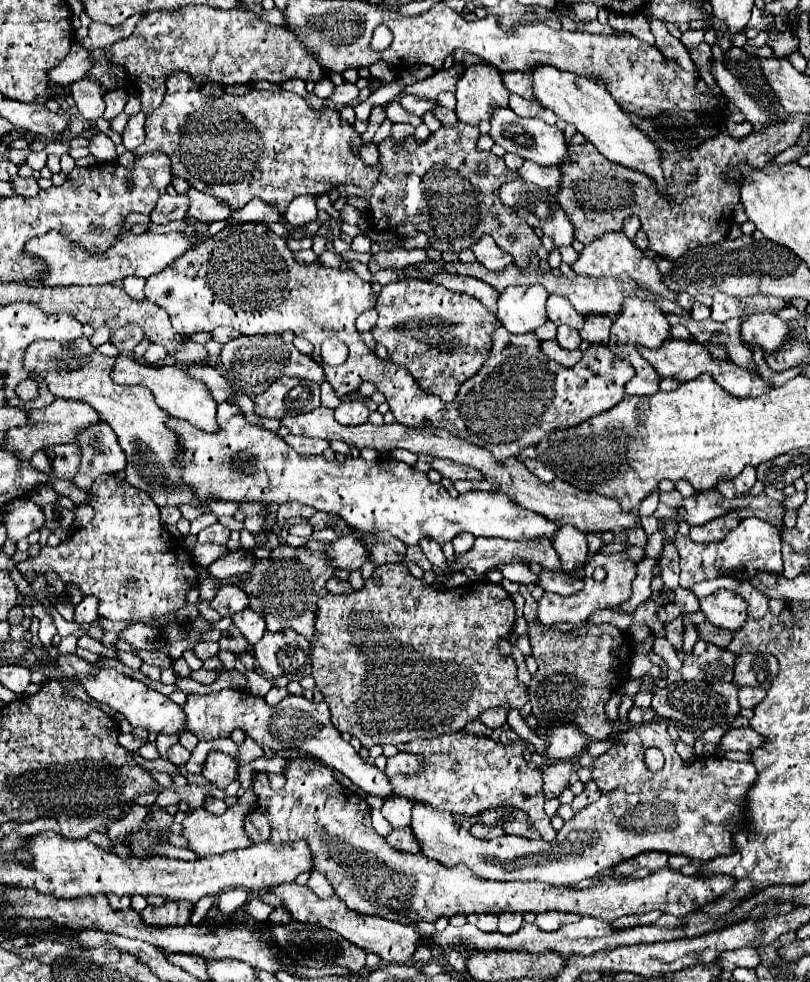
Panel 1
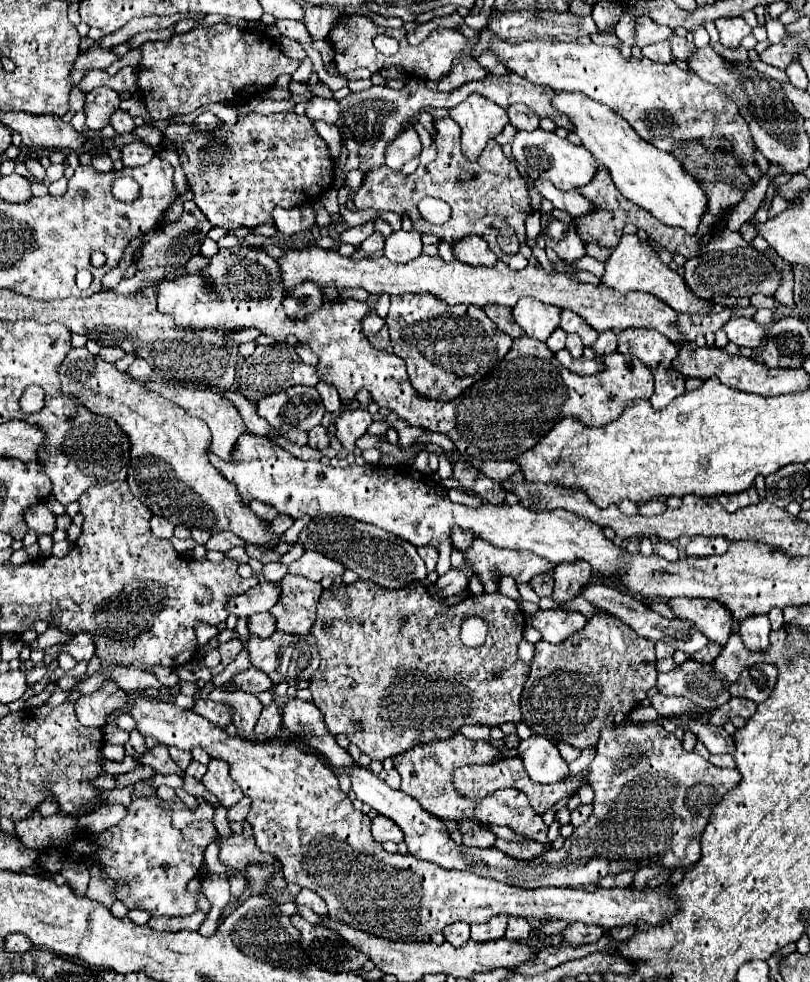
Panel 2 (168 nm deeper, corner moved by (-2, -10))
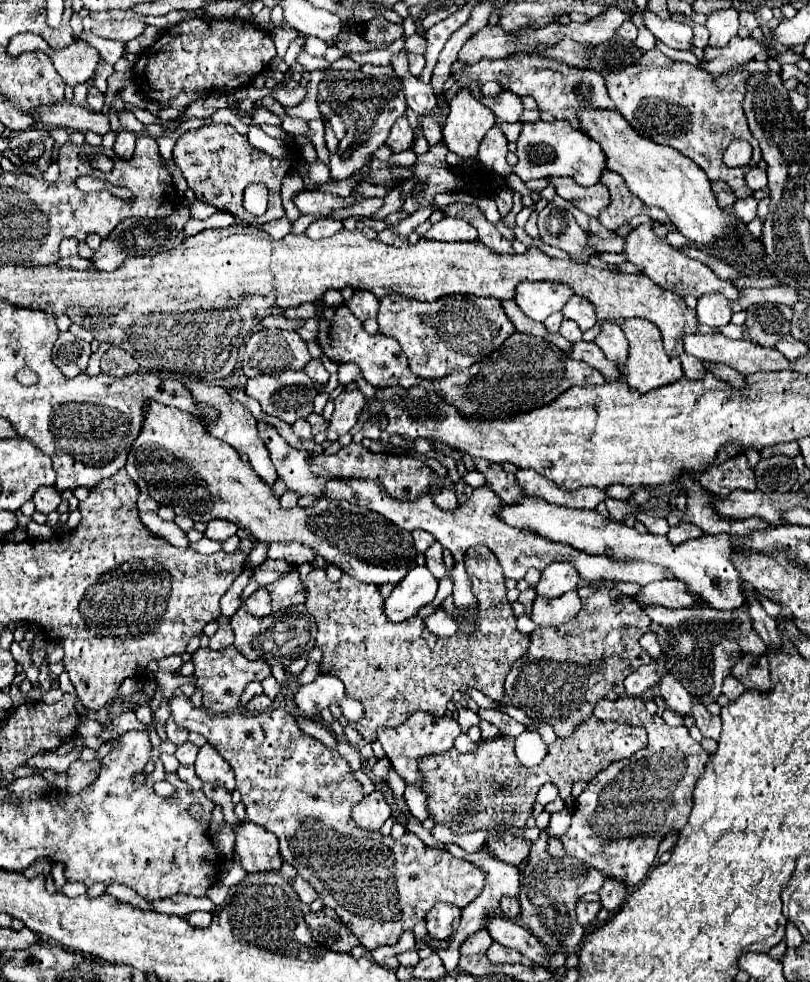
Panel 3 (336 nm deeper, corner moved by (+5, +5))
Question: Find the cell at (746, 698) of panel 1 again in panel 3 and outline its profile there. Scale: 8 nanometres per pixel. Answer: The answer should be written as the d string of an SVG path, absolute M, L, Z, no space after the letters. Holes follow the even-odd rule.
M732 674L726 676L724 680L724 686L722 686L722 694L728 698L728 700L736 700L738 696L742 696L746 692L746 688L740 684L738 678L734 678Z

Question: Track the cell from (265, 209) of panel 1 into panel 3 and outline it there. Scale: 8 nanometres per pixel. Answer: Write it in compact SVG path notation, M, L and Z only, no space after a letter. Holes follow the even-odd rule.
M304 190L304 192L296 194L296 198L294 198L294 202L302 214L312 214L318 218L326 218L326 216L330 216L330 212L340 210L340 208L350 208L356 204L356 200L358 200L356 194L342 198L342 196L326 194L326 192L318 192L318 190L316 192Z

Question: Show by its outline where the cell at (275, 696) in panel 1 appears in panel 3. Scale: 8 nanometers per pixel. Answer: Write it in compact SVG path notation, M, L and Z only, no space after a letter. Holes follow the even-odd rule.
M262 694L262 696L254 696L254 698L246 704L246 710L248 710L250 714L258 714L258 712L266 710L270 704L272 704L272 700L270 700L266 694Z

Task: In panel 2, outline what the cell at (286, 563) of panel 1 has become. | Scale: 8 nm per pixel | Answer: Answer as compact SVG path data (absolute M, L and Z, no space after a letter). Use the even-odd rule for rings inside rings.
M285 575L277 585L281 587L281 595L269 611L277 619L277 631L309 635L315 623L315 607L323 593L321 583L301 579L299 575Z

